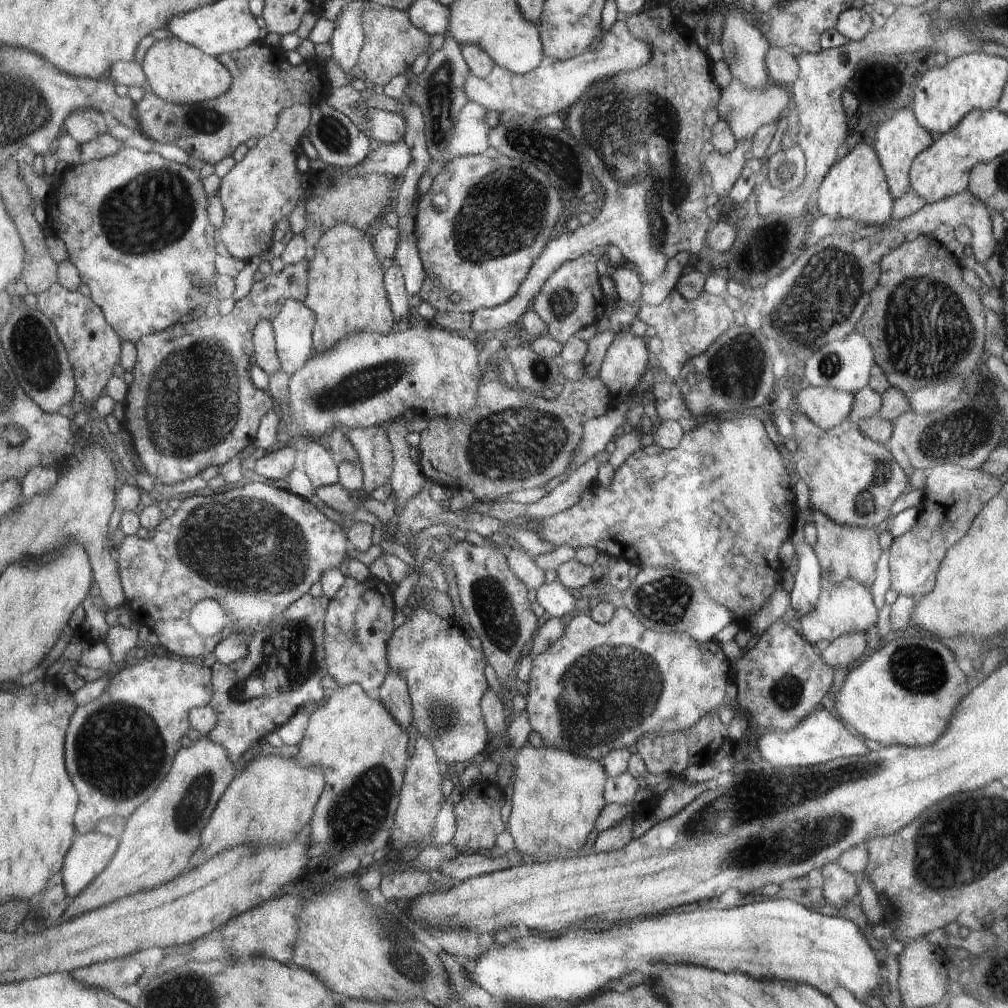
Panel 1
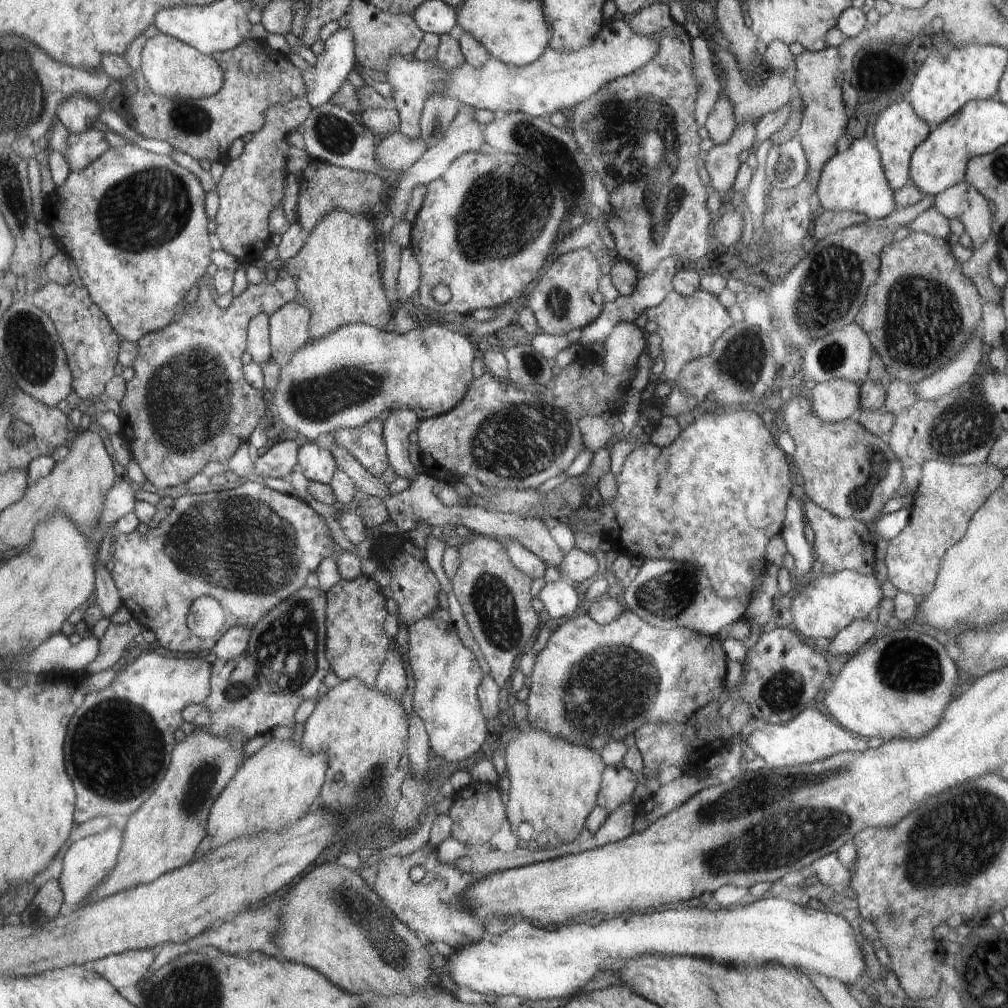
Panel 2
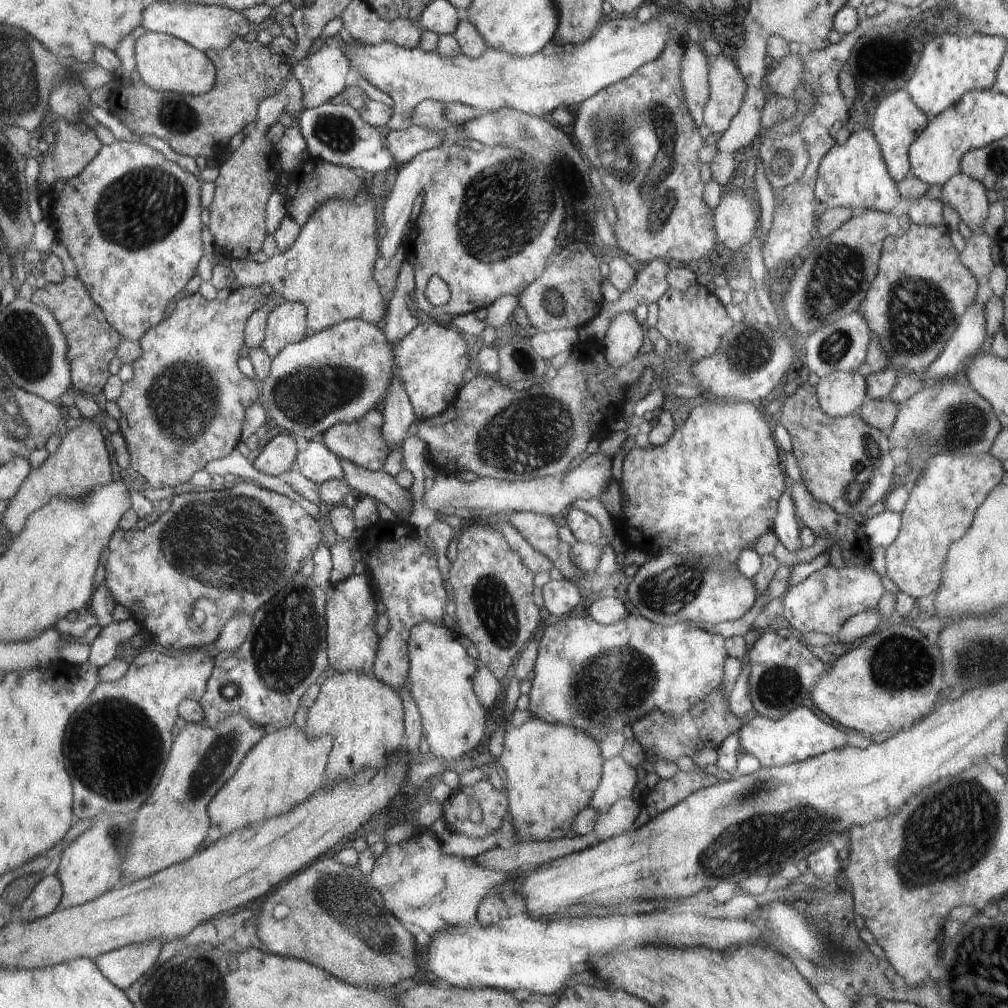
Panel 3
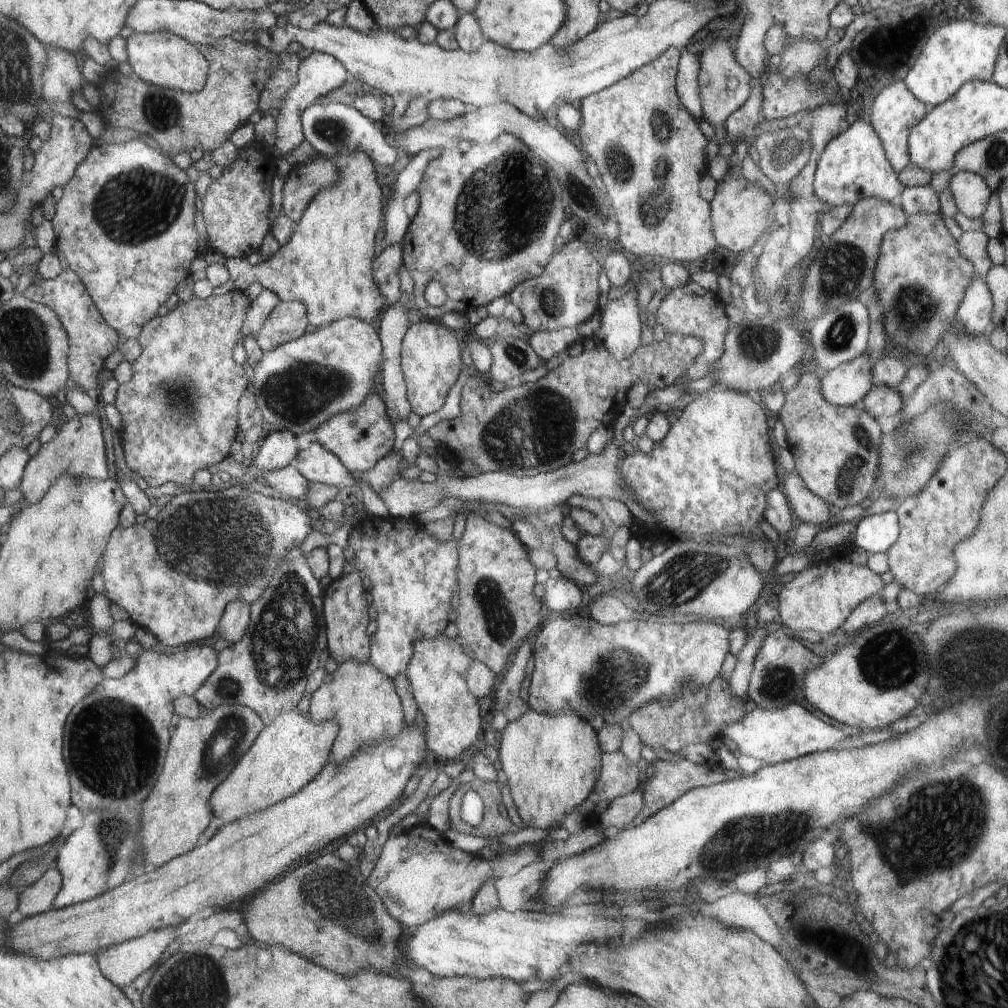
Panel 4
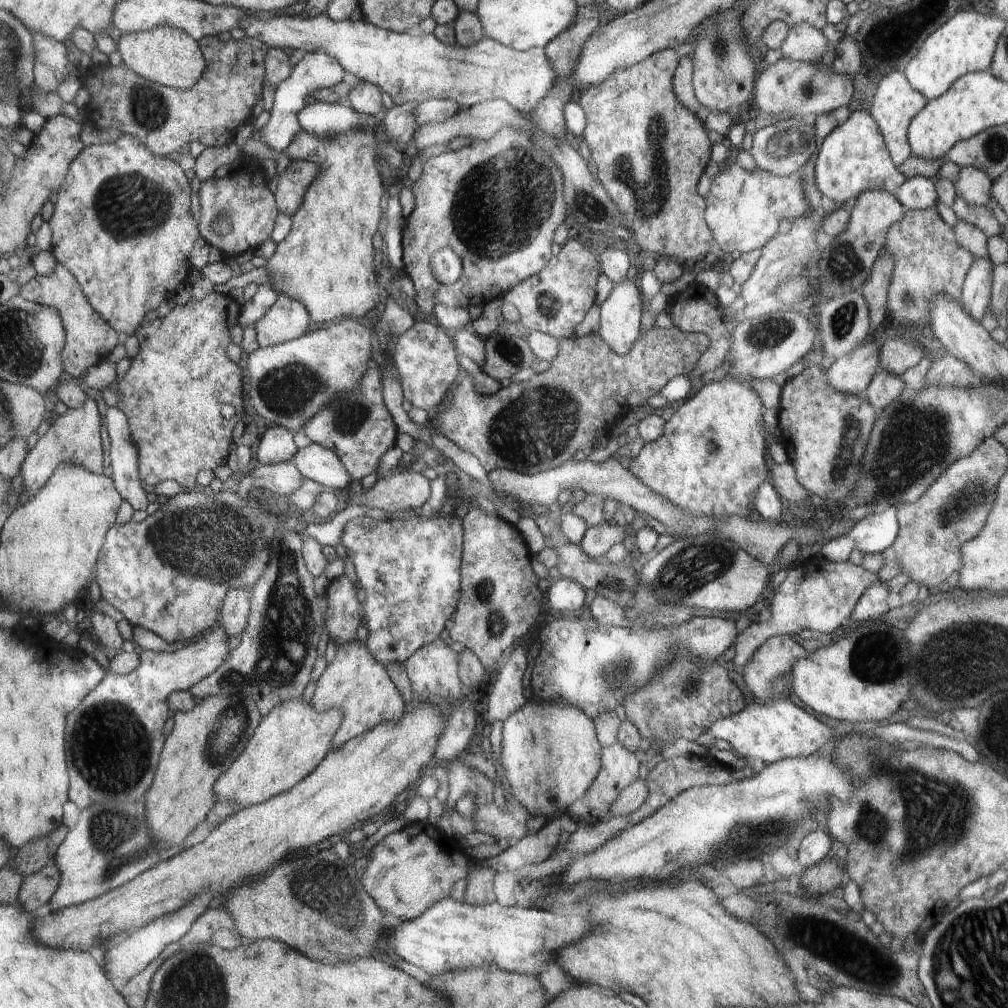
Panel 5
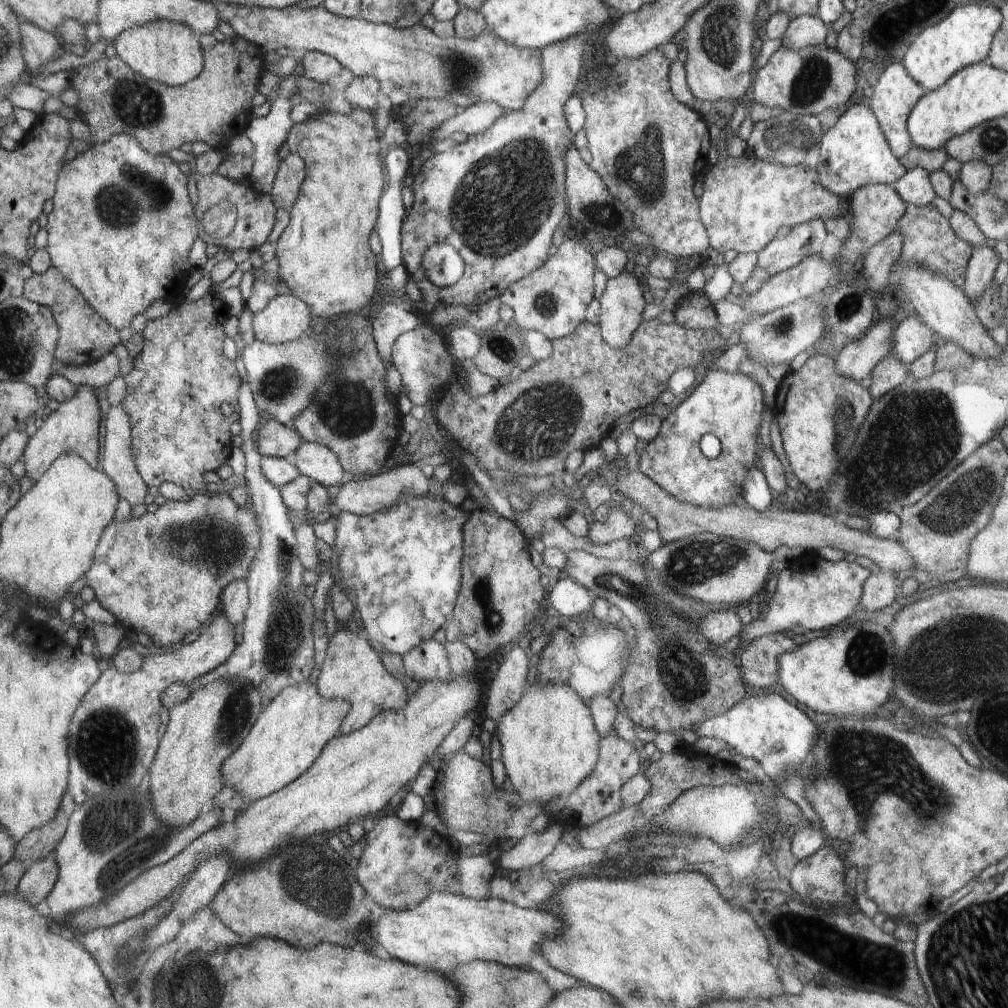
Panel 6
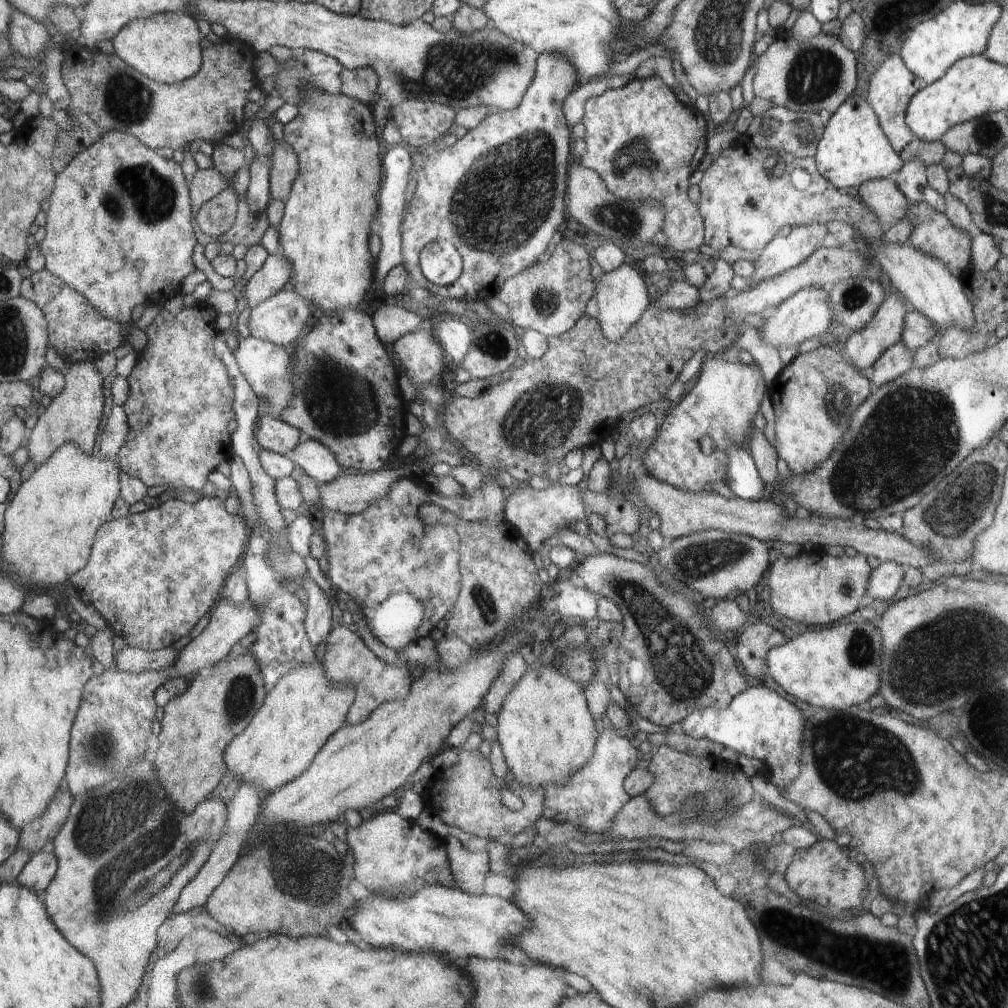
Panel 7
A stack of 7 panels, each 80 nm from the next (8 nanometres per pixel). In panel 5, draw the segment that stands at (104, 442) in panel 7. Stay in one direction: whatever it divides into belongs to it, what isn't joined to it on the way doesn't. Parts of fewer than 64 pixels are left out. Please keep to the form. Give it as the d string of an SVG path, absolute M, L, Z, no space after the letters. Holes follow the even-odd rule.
M116 406L108 407L105 421L111 442L111 479L123 500L128 501L134 510L145 510L149 503L147 494L140 485L138 447L130 437L128 419Z

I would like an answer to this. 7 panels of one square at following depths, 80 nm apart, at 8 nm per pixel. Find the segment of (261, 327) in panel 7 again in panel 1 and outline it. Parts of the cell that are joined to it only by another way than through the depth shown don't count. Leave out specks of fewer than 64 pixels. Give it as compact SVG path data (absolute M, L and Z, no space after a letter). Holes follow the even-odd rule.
M298 299L288 300L280 314L272 319L281 370L289 377L316 356L313 340L316 322L316 312Z

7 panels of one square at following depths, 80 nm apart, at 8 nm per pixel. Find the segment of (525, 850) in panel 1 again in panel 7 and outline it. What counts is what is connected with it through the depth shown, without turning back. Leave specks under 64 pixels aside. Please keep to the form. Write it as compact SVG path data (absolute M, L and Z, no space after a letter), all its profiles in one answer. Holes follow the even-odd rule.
M544 666L544 668L538 668L538 670L528 670L528 674L522 678L522 682L520 682L520 686L518 688L514 688L512 690L512 694L510 694L510 698L504 698L504 702L502 702L502 708L500 708L500 712L498 712L498 742L502 747L502 751L504 756L506 757L506 764L508 764L509 771L512 772L515 776L515 780L524 784L524 786L528 786L528 788L544 788L552 782L552 784L558 784L558 782L564 782L568 776L572 776L576 770L580 770L582 766L586 766L588 762L590 762L590 758L594 755L594 744L597 744L596 736L598 736L598 730L596 730L596 726L594 726L594 720L592 720L592 716L590 716L590 712L592 710L588 710L589 706L586 706L586 700L584 700L584 692L583 689L568 676L568 674L564 674L564 669L561 669L562 672L558 672L558 668L556 666L552 666L552 668L548 668L548 666Z

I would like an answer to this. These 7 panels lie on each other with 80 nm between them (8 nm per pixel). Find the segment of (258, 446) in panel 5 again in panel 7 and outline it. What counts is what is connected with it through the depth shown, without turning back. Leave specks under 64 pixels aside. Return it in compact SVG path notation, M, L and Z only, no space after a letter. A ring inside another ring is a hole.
M262 416L257 424L254 434L261 448L286 455L298 447L298 430L278 416Z

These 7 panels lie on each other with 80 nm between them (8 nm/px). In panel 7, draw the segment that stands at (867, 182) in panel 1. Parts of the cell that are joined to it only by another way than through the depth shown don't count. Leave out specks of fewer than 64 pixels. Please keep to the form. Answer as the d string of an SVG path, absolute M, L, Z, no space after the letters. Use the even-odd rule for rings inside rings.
M863 93L850 96L838 107L817 144L814 159L821 175L840 192L856 192L862 183L892 178L905 166L901 155L892 148L880 126L878 117Z

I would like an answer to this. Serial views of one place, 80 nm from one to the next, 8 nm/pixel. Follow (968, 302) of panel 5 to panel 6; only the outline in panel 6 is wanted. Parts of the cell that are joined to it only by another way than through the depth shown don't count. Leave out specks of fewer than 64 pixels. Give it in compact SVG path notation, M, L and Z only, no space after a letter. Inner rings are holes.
M990 241L984 242L984 246L973 247L963 287L970 303L976 302L982 290L994 279L999 262L1000 258L994 252Z

